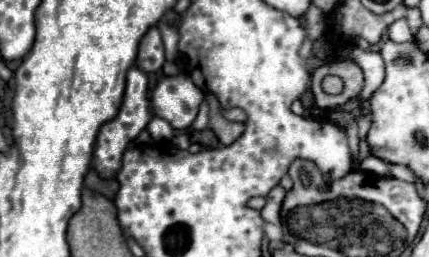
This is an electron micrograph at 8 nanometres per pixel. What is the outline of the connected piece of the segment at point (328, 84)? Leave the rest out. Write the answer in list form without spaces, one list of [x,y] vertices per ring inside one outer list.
[[[328,75],[322,81],[322,88],[328,94],[338,94],[343,90],[343,82],[337,76]]]

